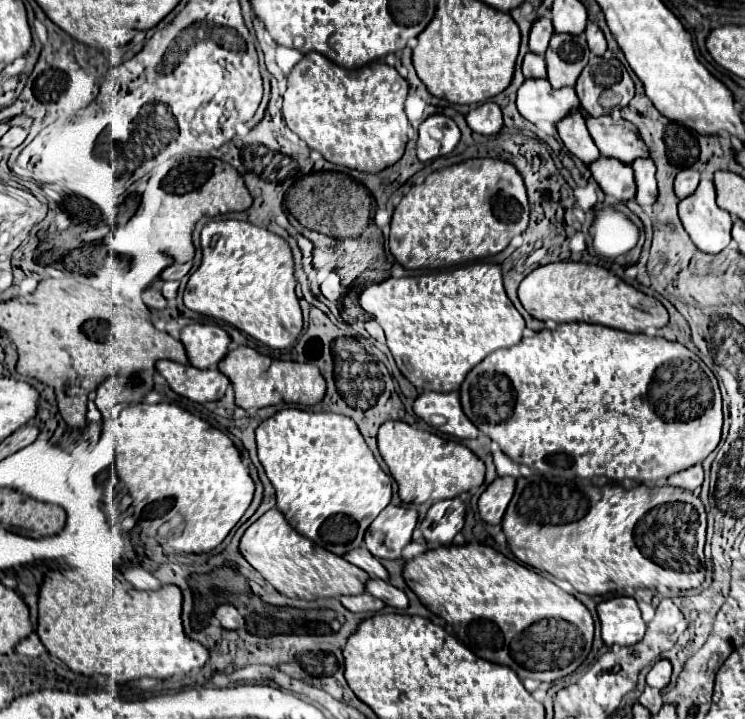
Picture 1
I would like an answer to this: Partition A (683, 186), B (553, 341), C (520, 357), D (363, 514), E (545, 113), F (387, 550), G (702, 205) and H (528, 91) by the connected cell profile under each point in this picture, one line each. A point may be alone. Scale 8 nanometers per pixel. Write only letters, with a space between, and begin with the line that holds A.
A
B C
D
E H
F
G

